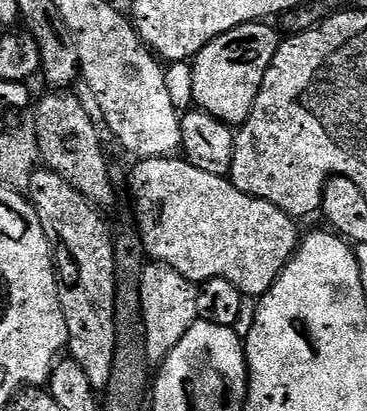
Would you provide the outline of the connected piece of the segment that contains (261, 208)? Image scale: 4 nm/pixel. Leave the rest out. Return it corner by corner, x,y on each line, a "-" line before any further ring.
178,156
144,157
134,164
130,166
125,185
131,188
131,205
135,208
134,228
144,245
146,256
152,262
173,267
173,271
196,283
209,279
229,279
233,287
251,299
262,297
269,287
273,287
299,248
301,232
295,226
298,225
296,218
273,207
273,203
265,203
265,199
237,191
227,177
209,175
209,171
201,171

